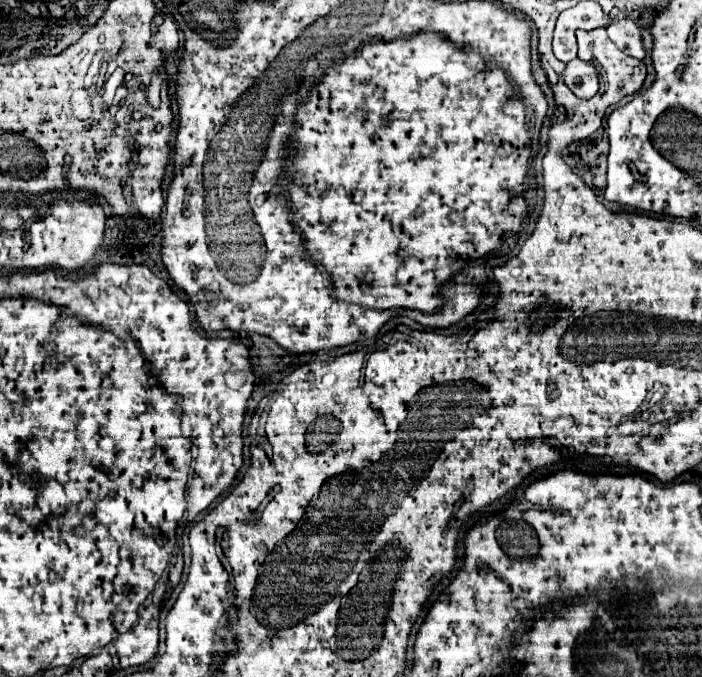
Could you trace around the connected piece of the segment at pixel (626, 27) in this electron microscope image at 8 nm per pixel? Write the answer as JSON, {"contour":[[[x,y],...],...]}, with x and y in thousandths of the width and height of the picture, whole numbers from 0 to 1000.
{"contour":[[[879,27],[879,30],[873,30],[873,35],[868,35],[868,53],[879,53],[876,65],[890,68],[890,77],[902,80],[902,86],[910,86],[910,89],[919,86],[913,41],[902,27]]]}

